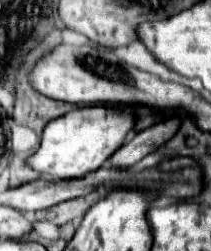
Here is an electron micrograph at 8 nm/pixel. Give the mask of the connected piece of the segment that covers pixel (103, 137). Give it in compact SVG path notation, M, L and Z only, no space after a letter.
M89 106L67 112L61 118L51 120L43 130L39 150L29 158L29 164L41 172L41 176L79 178L103 166L103 162L125 142L127 134L135 126L135 108L131 106Z

